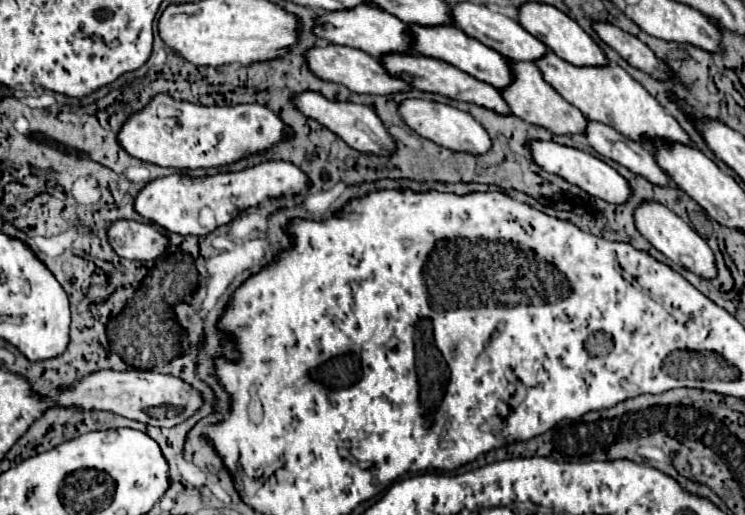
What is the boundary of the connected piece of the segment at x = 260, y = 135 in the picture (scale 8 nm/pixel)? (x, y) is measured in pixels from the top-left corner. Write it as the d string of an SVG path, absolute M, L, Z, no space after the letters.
M156 95L150 105L132 115L120 135L120 145L136 159L174 169L198 167L226 167L244 157L264 153L286 137L286 125L268 107L226 105L226 107L198 107L186 101L174 101L170 95Z

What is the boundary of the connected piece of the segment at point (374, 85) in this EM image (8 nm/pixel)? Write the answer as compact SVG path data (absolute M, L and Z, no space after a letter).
M330 45L330 47L314 47L312 51L306 53L310 71L318 75L320 79L328 79L334 83L340 83L348 87L354 93L372 93L372 95L392 95L392 93L406 93L412 87L402 81L400 77L394 77L386 73L386 67L380 63L380 59L370 57L368 53L354 49L354 47L344 47L344 45Z

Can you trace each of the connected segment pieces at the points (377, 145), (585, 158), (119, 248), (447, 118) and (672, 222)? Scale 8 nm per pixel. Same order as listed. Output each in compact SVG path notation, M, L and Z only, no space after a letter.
M308 91L302 95L294 97L294 105L306 115L328 127L332 133L336 133L340 139L344 139L352 149L358 149L360 153L374 153L382 157L390 157L394 153L394 139L390 133L386 133L386 127L382 125L382 119L374 113L374 109L366 105L356 105L356 103L340 103L340 101L328 101L320 93Z
M532 141L530 149L534 155L534 161L540 167L544 167L544 171L564 177L566 181L570 181L572 185L578 185L580 189L584 189L592 197L598 197L598 199L604 199L604 201L616 203L616 205L622 205L630 199L630 185L626 185L626 179L616 169L612 169L604 161L596 159L594 155L572 149L572 147L562 147L562 145L552 143L552 141Z
M118 221L108 231L110 243L120 257L132 261L156 261L166 253L166 235L148 223Z
M406 99L400 107L398 107L402 119L422 137L434 141L436 145L442 145L450 151L458 151L458 153L470 153L470 155L482 155L488 153L492 149L492 139L488 135L488 131L482 127L482 123L478 123L470 113L460 111L456 107L450 105L442 105L442 103L434 103L434 101L424 101L424 99Z
M652 201L644 203L642 207L636 209L634 219L636 219L638 231L660 253L664 253L668 259L672 259L676 265L680 265L680 267L684 267L684 269L688 269L694 275L704 277L704 279L714 279L718 275L718 271L716 271L716 259L714 259L714 253L708 247L708 243L688 223L684 223L676 213L672 213L668 207L660 205L660 203L652 203Z

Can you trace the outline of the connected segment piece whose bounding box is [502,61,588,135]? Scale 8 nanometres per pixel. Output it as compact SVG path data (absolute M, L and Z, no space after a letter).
M512 61L514 69L514 83L502 89L502 97L506 99L510 111L520 117L520 109L528 107L528 123L548 129L554 135L586 135L586 117L580 109L570 105L552 85L546 85L542 71L534 63L520 63Z

